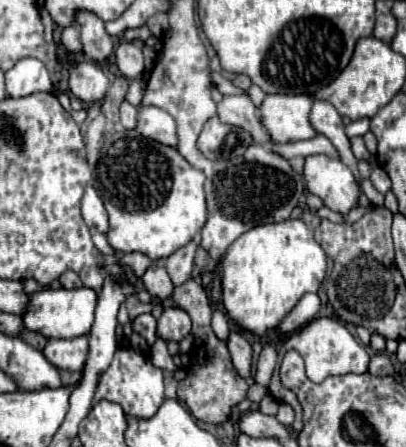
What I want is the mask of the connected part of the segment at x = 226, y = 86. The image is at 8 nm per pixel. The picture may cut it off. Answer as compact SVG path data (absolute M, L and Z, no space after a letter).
M213 73L211 75L213 77L213 83L217 85L217 89L223 93L223 95L227 95L227 93L233 93L233 95L247 95L247 91L243 91L243 89L239 89L239 87L235 87L229 79L225 79L223 75L219 75L219 73Z

